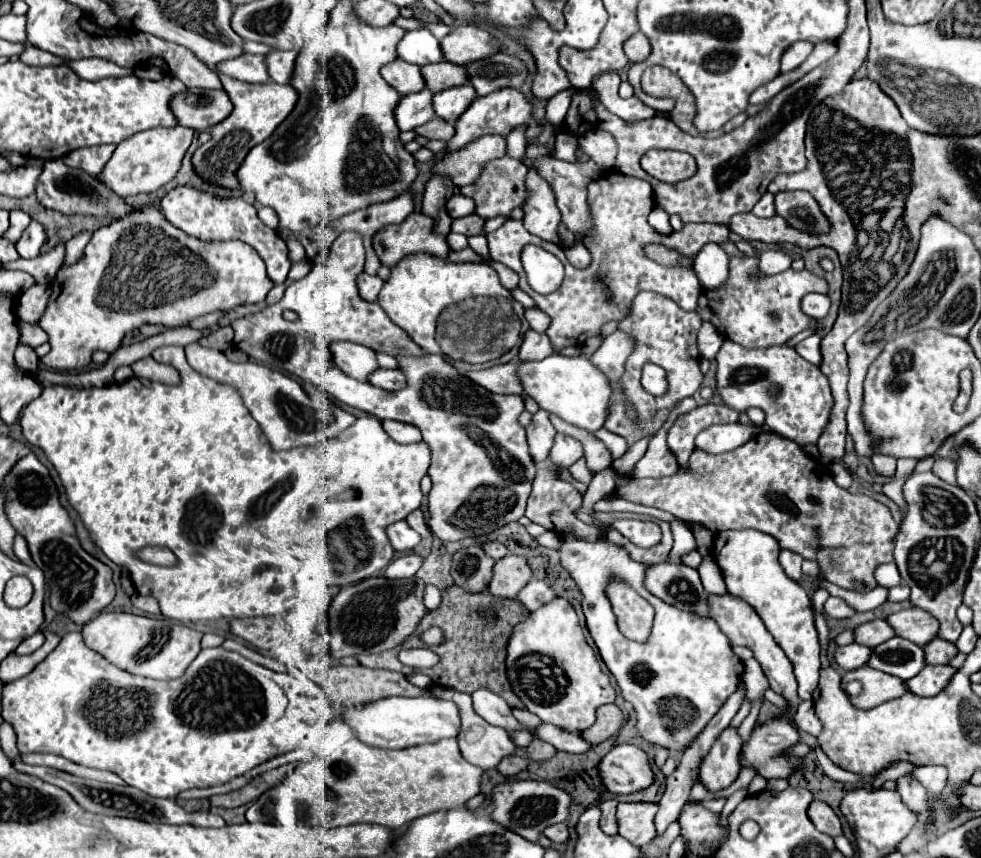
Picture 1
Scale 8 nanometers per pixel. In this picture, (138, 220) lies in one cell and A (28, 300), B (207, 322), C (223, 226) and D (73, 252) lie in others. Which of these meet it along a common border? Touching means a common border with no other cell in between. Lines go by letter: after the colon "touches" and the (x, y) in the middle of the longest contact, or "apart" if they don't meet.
A: touches (46, 305)
B: touches (207, 314)
C: touches (219, 240)
D: touches (83, 251)

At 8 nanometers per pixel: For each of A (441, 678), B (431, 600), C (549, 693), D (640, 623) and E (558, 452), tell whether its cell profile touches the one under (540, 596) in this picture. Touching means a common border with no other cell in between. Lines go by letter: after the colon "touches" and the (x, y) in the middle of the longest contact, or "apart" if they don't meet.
A: touches (523, 604)
B: apart
C: touches (544, 603)
D: apart
E: apart

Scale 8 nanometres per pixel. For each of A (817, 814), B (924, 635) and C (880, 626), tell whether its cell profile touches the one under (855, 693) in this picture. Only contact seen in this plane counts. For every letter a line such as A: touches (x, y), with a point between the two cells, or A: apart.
A: apart
B: apart
C: apart

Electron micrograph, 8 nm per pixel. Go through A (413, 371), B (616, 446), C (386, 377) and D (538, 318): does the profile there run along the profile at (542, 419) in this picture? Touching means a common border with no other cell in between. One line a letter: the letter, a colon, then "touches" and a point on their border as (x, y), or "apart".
A: touches (528, 449)
B: apart
C: apart
D: apart

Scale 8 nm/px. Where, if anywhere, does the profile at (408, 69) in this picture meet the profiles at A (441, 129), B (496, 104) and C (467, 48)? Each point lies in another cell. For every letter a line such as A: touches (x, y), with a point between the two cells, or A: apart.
A: apart
B: apart
C: apart

